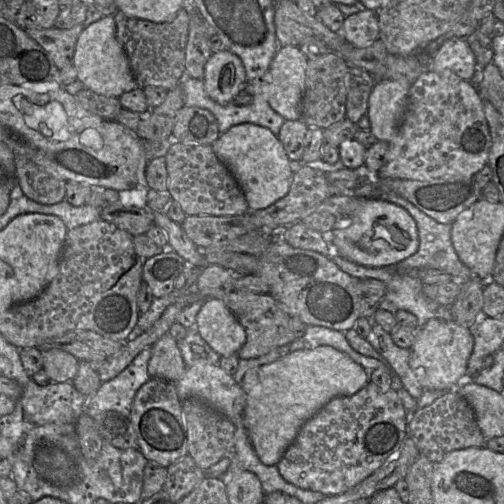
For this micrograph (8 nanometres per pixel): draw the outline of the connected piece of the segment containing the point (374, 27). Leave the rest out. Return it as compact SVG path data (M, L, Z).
M365 9L345 18L341 35L357 48L364 48L379 39L378 11Z

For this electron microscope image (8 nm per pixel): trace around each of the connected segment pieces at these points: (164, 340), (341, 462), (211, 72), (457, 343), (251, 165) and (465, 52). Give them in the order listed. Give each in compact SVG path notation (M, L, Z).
M167 332L153 345L148 363L150 378L176 383L186 371L177 341Z
M369 382L352 396L333 398L311 417L276 466L288 483L325 496L334 496L353 489L392 459L405 437L405 409L397 393L392 389L383 391L373 382Z
M227 49L212 53L204 67L203 83L207 94L226 105L245 88L246 71L241 59Z
M430 319L417 330L416 341L411 347L411 367L425 390L457 390L467 373L469 358L474 348L474 337L469 328L459 325L452 319Z
M253 123L238 124L221 134L211 146L242 188L249 211L266 209L288 193L294 175L290 159L268 128Z
M452 38L439 48L431 63L431 71L452 72L470 81L476 69L476 59L465 38Z

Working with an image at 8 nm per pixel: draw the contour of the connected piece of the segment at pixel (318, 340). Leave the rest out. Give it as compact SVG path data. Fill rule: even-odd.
M308 325L302 338L305 343L305 348L316 348L323 345L331 346L347 354L364 369L375 370L380 367L386 367L379 360L364 356L355 351L346 339L345 333L341 331L324 326Z

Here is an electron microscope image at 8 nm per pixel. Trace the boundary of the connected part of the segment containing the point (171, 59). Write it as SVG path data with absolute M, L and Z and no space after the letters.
M181 8L172 21L162 23L129 17L119 10L113 16L116 38L127 56L137 86L139 88L158 86L166 90L177 86L185 71L185 51L190 21L188 11Z

